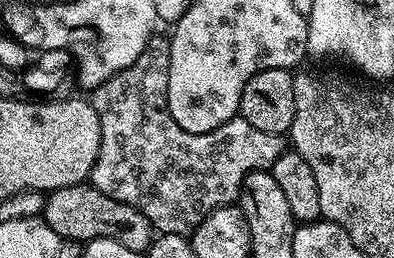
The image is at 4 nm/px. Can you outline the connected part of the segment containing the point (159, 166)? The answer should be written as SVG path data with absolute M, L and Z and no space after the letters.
M152 36L145 51L132 65L102 81L90 94L90 103L101 123L101 147L89 181L105 195L121 203L129 203L129 207L137 207L137 211L149 219L152 230L187 235L214 209L232 204L238 198L239 187L247 173L254 169L270 170L272 163L285 151L285 141L278 133L257 131L253 123L238 115L208 133L190 133L177 127L173 115L169 115L167 110L171 42L166 36L159 36Z

